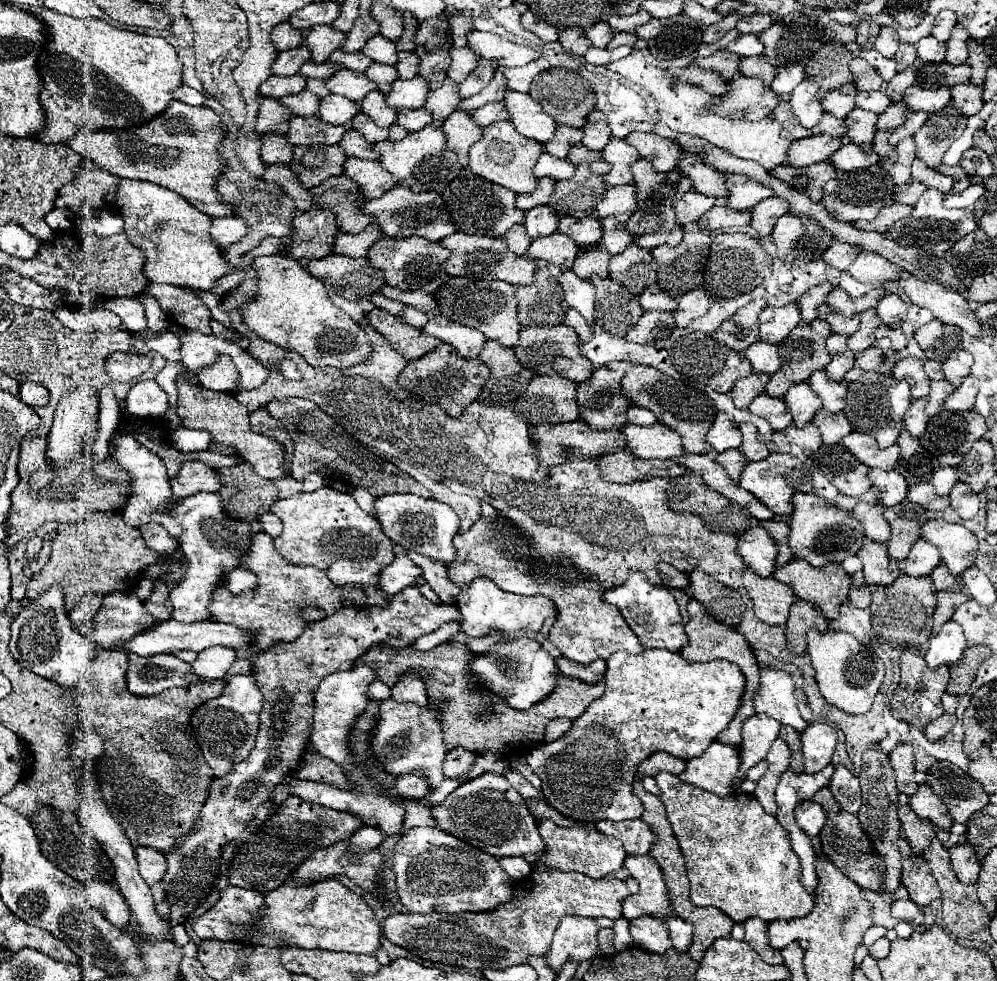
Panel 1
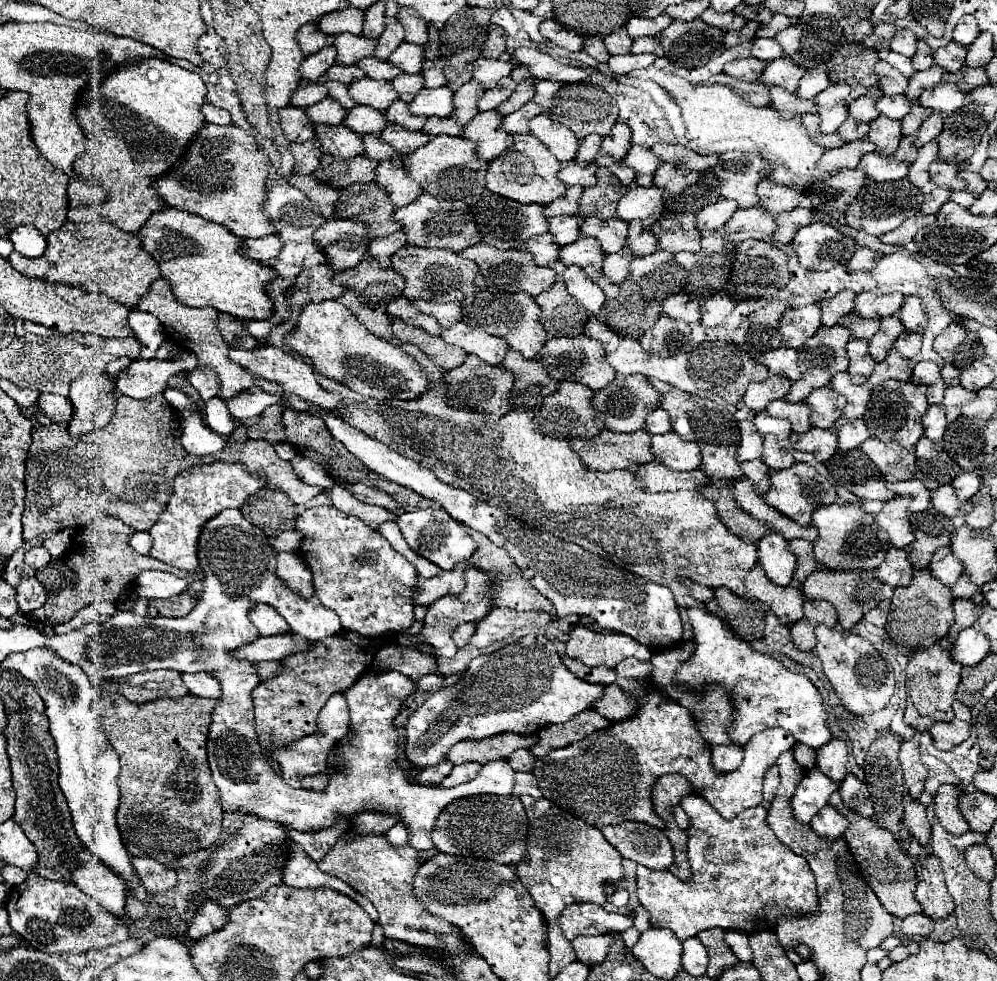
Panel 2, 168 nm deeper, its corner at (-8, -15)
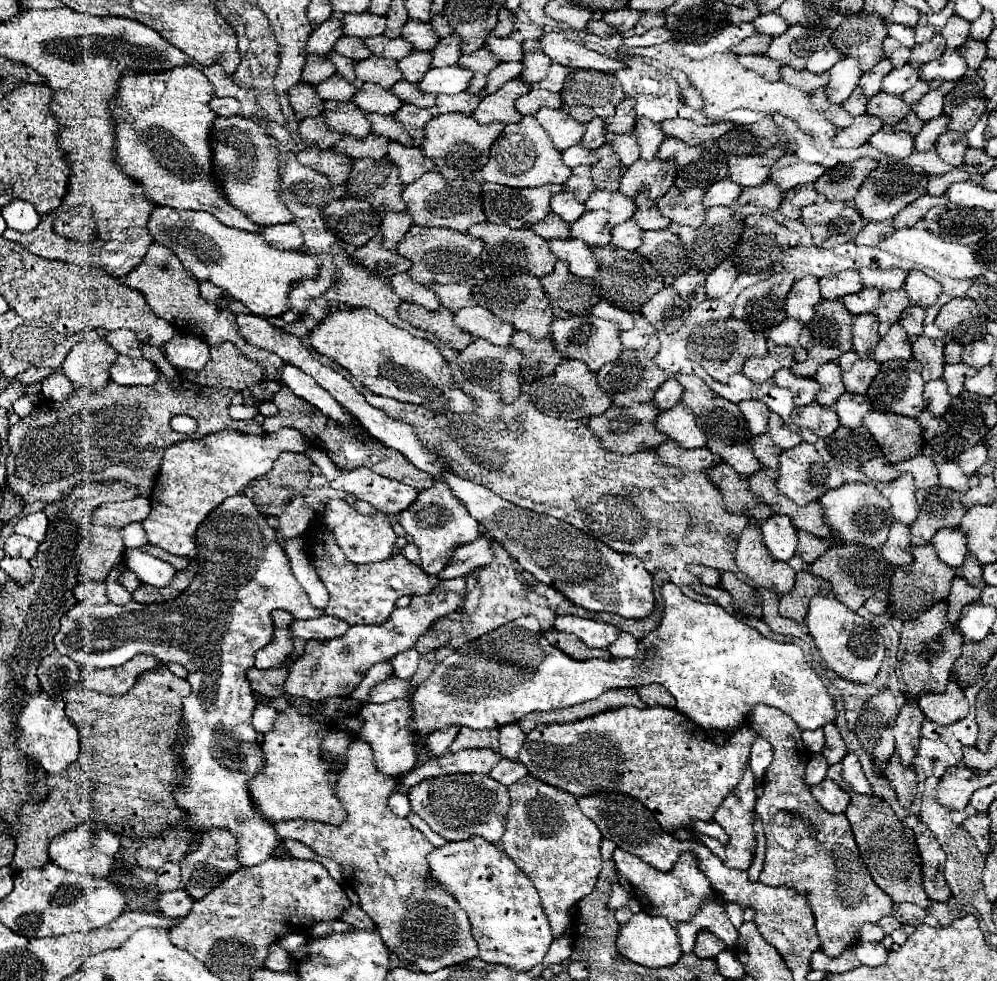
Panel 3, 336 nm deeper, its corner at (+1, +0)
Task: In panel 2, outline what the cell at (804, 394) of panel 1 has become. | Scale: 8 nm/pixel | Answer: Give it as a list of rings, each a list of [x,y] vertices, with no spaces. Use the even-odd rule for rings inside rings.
[[[821,387],[815,389],[805,403],[811,403],[813,407],[813,425],[821,429],[829,429],[841,415],[845,407],[845,397],[839,395],[833,387]]]

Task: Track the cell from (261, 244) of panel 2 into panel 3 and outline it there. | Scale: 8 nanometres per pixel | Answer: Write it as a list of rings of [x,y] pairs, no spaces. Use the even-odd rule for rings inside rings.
[[[278,224],[278,226],[262,226],[260,236],[278,250],[296,250],[302,244],[300,230],[296,224]]]

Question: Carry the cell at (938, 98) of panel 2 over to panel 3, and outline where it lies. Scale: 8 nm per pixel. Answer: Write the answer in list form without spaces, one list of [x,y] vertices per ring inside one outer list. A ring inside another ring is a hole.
[[[946,50],[942,58],[932,60],[922,66],[920,80],[932,82],[932,80],[942,80],[942,82],[956,82],[964,76],[966,72],[966,62],[958,54],[958,50]]]

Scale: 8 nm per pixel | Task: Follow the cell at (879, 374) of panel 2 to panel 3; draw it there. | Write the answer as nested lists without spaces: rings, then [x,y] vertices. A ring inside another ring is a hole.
[[[892,324],[888,334],[878,342],[876,350],[874,350],[874,360],[876,362],[886,362],[886,360],[910,360],[912,358],[912,348],[910,348],[910,340],[906,340],[906,332],[900,324]]]

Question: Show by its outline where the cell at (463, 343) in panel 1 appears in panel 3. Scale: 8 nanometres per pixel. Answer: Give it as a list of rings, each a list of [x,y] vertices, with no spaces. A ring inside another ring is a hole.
[[[466,306],[458,314],[454,314],[454,324],[462,328],[462,332],[470,332],[474,338],[490,340],[490,344],[506,346],[514,328],[502,320],[498,320],[490,310],[482,306]]]

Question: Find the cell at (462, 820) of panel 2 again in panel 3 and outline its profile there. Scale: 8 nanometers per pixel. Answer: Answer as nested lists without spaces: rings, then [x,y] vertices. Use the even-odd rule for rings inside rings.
[[[450,774],[424,780],[408,792],[412,810],[448,842],[482,836],[498,844],[506,830],[510,794],[504,784],[486,774]]]

